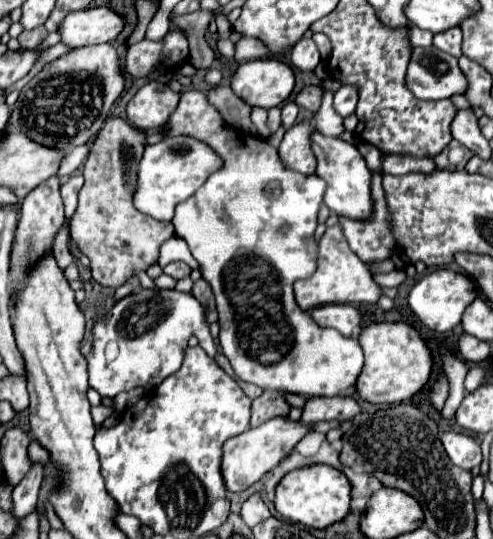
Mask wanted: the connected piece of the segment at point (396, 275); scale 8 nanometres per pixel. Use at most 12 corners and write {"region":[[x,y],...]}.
{"region":[[404,270],[374,274],[380,286],[398,287],[406,279]]}

